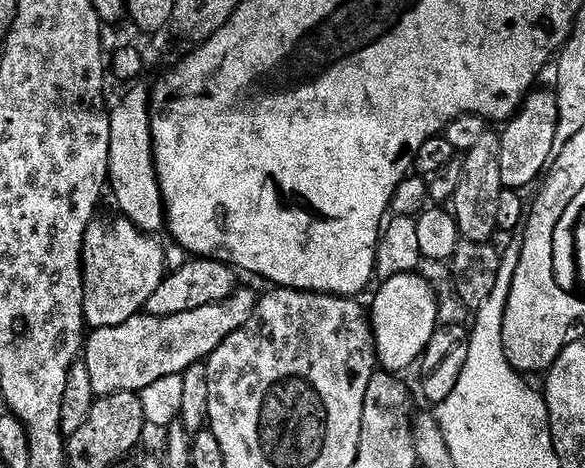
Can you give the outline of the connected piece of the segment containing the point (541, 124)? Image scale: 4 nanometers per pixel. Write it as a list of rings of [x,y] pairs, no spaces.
[[[534,89],[530,91],[525,96],[525,102],[521,104],[521,110],[504,124],[505,131],[500,132],[499,173],[502,188],[520,192],[524,189],[523,187],[529,187],[533,182],[536,184],[542,178],[558,146],[558,125],[559,105],[556,94],[552,90]]]

